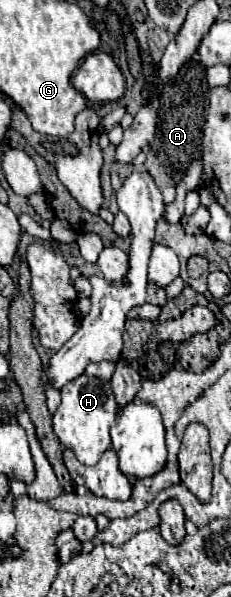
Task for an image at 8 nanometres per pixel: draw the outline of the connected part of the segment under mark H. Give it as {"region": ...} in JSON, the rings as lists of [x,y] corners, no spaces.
{"region":[[[83,373],[61,389],[61,405],[53,415],[53,429],[63,447],[71,449],[83,465],[95,465],[101,455],[111,449],[109,429],[115,423],[117,409],[119,405],[111,391],[111,383]]]}

